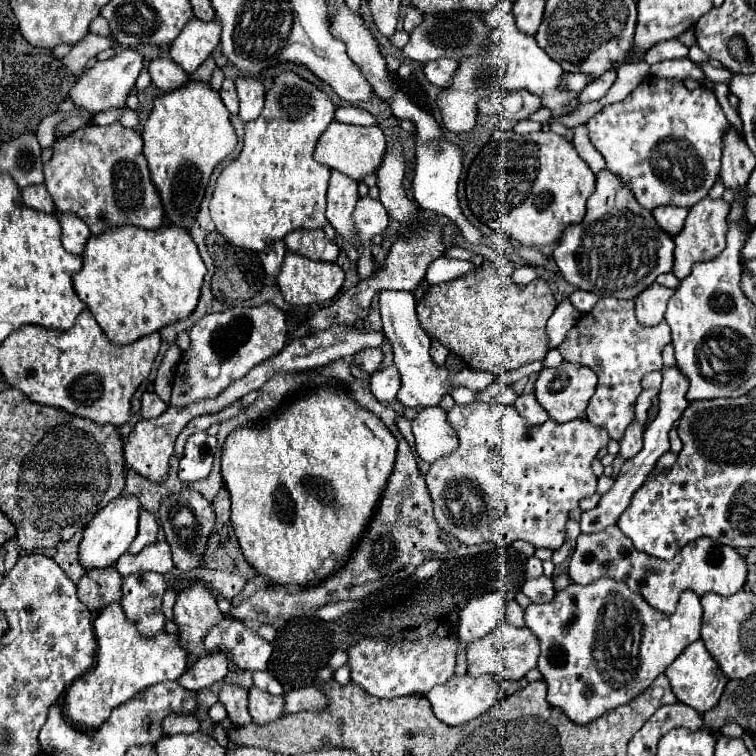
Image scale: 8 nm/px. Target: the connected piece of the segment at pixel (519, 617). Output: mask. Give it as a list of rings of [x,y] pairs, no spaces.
[[[507,601],[507,617],[505,617],[505,621],[509,621],[515,627],[523,627],[525,625],[523,609],[519,607],[517,601]]]

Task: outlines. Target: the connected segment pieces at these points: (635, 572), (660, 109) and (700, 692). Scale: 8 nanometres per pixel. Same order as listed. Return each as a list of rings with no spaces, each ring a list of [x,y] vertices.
[[[609,525],[605,531],[579,535],[577,547],[569,563],[571,583],[587,585],[601,577],[611,577],[627,583],[629,589],[641,593],[651,607],[659,609],[665,615],[671,615],[677,607],[679,595],[687,589],[697,593],[699,597],[703,593],[733,595],[739,589],[743,589],[747,581],[747,563],[745,557],[739,555],[733,547],[721,545],[707,537],[701,537],[691,545],[685,545],[671,561],[663,561],[637,551],[631,545],[631,539],[627,539],[617,525]]]
[[[657,77],[643,79],[623,101],[607,105],[587,121],[589,139],[603,155],[607,171],[619,175],[621,183],[633,191],[637,203],[649,211],[661,205],[679,205],[689,209],[707,197],[719,179],[723,135],[729,127],[731,125],[711,89],[699,87],[689,91],[681,81],[665,81]]]
[[[695,641],[691,643],[667,669],[665,669],[667,679],[671,681],[673,693],[677,697],[677,701],[693,707],[697,713],[705,713],[709,709],[713,709],[719,703],[719,697],[725,689],[727,677],[721,673],[721,669],[717,667],[717,663],[711,659],[711,655],[707,653],[703,641]]]

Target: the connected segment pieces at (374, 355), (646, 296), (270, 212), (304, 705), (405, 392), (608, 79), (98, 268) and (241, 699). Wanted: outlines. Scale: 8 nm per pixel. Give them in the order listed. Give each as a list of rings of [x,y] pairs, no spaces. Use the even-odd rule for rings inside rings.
[[[363,349],[363,351],[355,353],[355,355],[349,359],[351,365],[363,369],[365,373],[375,373],[375,371],[379,369],[381,361],[383,361],[381,349]]]
[[[653,283],[643,293],[639,293],[639,297],[635,299],[635,303],[637,303],[635,311],[637,311],[639,323],[641,325],[657,325],[657,321],[663,321],[667,301],[671,299],[673,293],[675,293],[675,289],[669,289],[659,283]]]
[[[285,71],[275,77],[271,91],[265,95],[265,107],[257,121],[245,123],[245,145],[239,157],[229,163],[217,179],[217,187],[211,199],[211,217],[217,231],[235,247],[263,251],[271,241],[281,241],[287,233],[295,229],[323,229],[325,217],[325,191],[331,169],[319,165],[313,159],[313,149],[317,137],[327,129],[335,117],[335,107],[331,99],[321,93],[315,85],[307,83],[299,75]]]
[[[303,687],[297,691],[289,691],[285,697],[285,707],[283,713],[297,713],[297,711],[305,711],[305,709],[321,709],[325,707],[325,697],[323,691],[315,689],[315,687]]]
[[[383,289],[379,291],[379,309],[381,309],[381,321],[383,321],[383,333],[389,339],[393,353],[395,353],[395,367],[401,373],[401,389],[397,393],[397,399],[405,407],[431,407],[441,401],[443,395],[449,393],[451,385],[463,385],[473,391],[483,391],[489,387],[495,379],[495,375],[485,373],[485,371],[475,371],[469,369],[469,373],[449,373],[445,367],[437,365],[431,355],[431,339],[427,333],[423,333],[417,313],[415,313],[415,297],[411,291],[389,291]]]
[[[611,71],[611,73],[603,73],[603,77],[601,77],[599,81],[589,83],[589,85],[583,89],[583,93],[581,93],[581,103],[593,101],[593,99],[601,99],[601,97],[609,91],[609,87],[615,83],[615,77],[617,77],[617,73]]]
[[[173,225],[155,231],[123,227],[111,229],[103,233],[103,237],[93,235],[87,241],[83,251],[83,269],[75,273],[73,289],[77,297],[89,307],[105,337],[115,345],[127,345],[145,335],[157,333],[165,325],[187,319],[197,307],[205,273],[207,269],[197,251],[197,245],[185,229],[175,229]]]
[[[225,685],[221,691],[221,703],[225,705],[233,727],[245,727],[251,723],[251,715],[247,711],[247,689],[239,685]]]

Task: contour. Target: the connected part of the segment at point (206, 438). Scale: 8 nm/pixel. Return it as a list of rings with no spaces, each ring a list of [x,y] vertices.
[[[207,431],[193,433],[187,443],[183,457],[179,461],[179,479],[181,481],[199,481],[205,479],[213,467],[217,451],[217,437]]]

